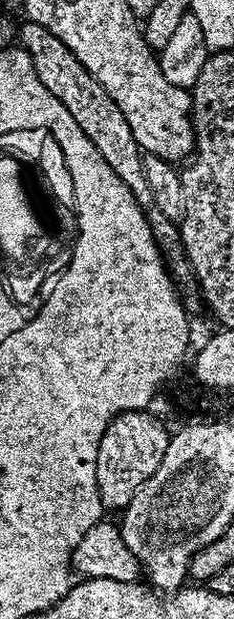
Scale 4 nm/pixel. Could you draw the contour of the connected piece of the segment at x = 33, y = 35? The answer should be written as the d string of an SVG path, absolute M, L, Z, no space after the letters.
M29 19L22 23L17 28L17 40L20 47L31 56L32 67L35 68L39 82L64 104L64 107L74 117L76 124L83 129L84 134L103 156L103 160L111 165L115 176L119 176L119 180L123 180L123 184L135 196L136 203L144 211L145 218L148 220L152 238L162 250L167 268L174 279L179 282L181 280L190 281L192 270L182 246L180 227L165 216L155 204L154 193L151 192L146 173L143 172L143 151L138 141L135 140L134 132L131 130L126 116L121 112L115 100L111 99L107 90L76 59L75 54L67 48L67 44L41 24L36 24Z

